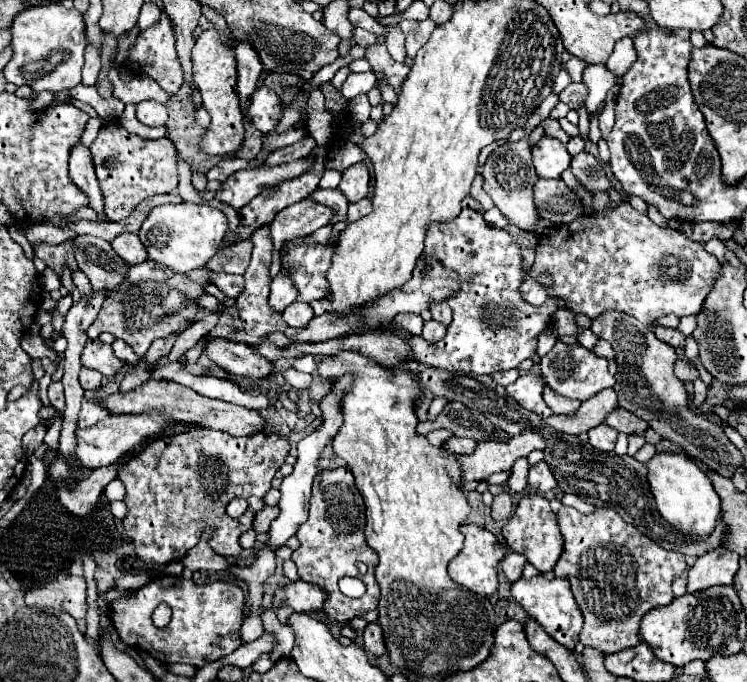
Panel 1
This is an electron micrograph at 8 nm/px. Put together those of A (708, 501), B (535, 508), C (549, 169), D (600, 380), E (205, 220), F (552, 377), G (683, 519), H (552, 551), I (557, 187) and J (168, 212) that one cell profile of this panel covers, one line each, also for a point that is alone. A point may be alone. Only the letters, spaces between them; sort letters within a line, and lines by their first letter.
A G
B H
C
D F
E J
I

